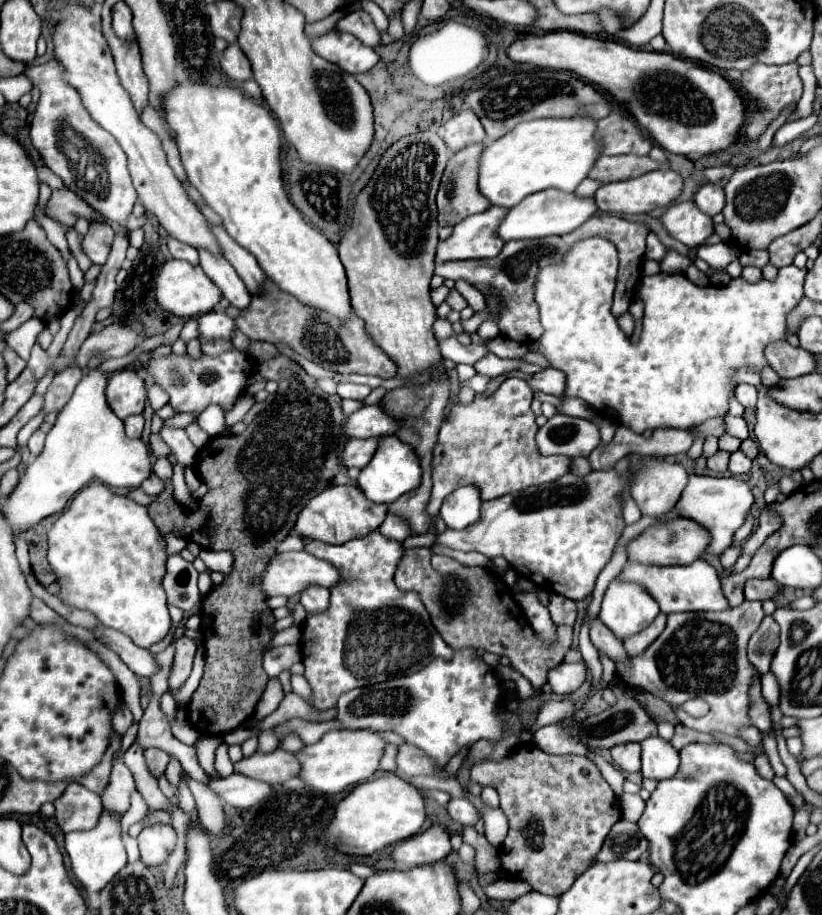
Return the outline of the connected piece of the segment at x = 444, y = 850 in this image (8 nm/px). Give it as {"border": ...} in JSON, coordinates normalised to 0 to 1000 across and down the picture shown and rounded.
{"border":[[[528,901],[521,907],[487,920],[477,931],[477,938],[494,949],[504,949],[511,944],[528,944],[533,940],[540,940],[545,933],[547,911],[540,903]]]}

